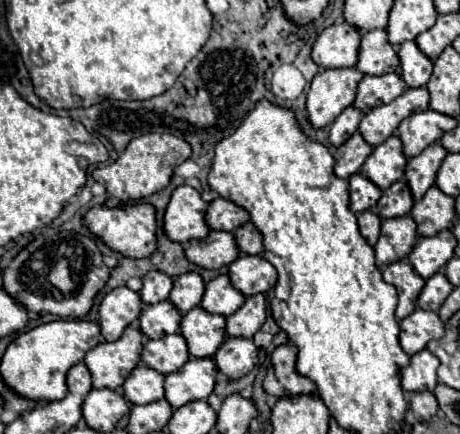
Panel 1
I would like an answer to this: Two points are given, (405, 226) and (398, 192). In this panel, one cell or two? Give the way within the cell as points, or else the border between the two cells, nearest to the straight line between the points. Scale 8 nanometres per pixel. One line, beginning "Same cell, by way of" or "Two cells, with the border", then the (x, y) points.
Two cells, with the border (381, 219), (397, 218), (411, 213)

